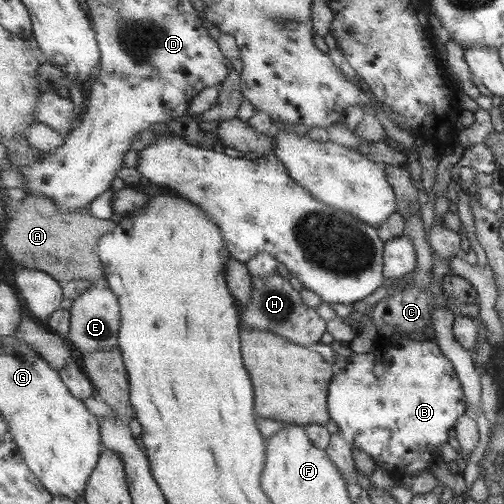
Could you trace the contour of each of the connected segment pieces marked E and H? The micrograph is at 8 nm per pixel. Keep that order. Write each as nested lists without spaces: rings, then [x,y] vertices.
[[[109,285],[89,288],[81,292],[72,301],[70,311],[72,323],[67,340],[70,340],[81,354],[118,348],[122,327],[122,308],[118,297],[110,290]]]
[[[275,274],[254,278],[253,300],[241,308],[241,323],[263,329],[276,335],[288,338],[291,342],[312,348],[328,330],[325,322],[316,309],[303,303],[300,292],[297,292],[287,278]]]

